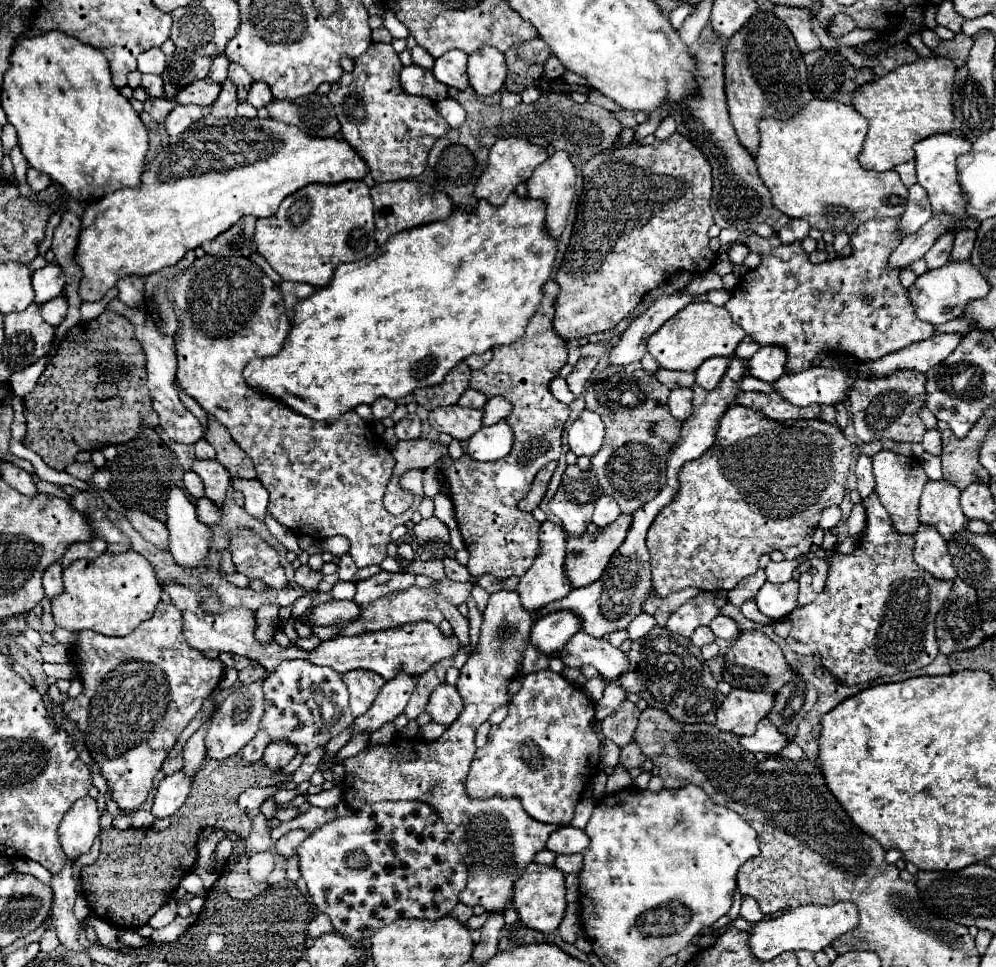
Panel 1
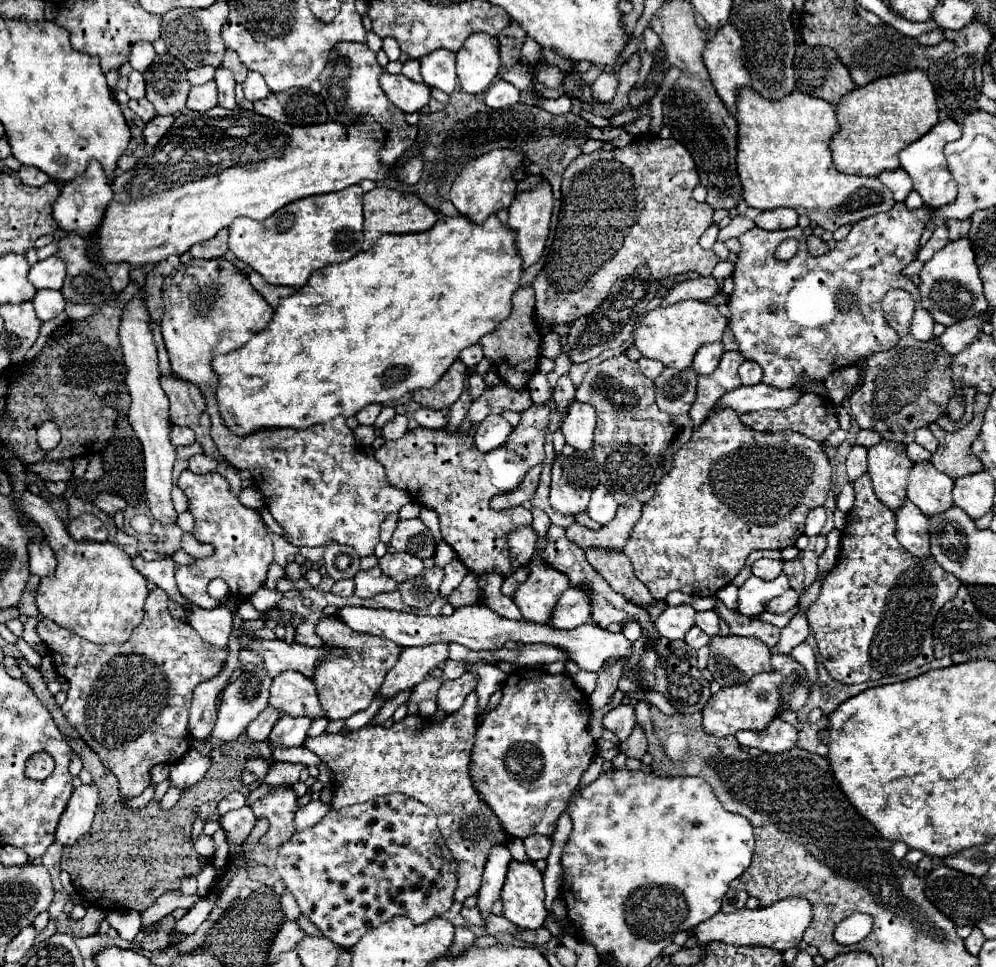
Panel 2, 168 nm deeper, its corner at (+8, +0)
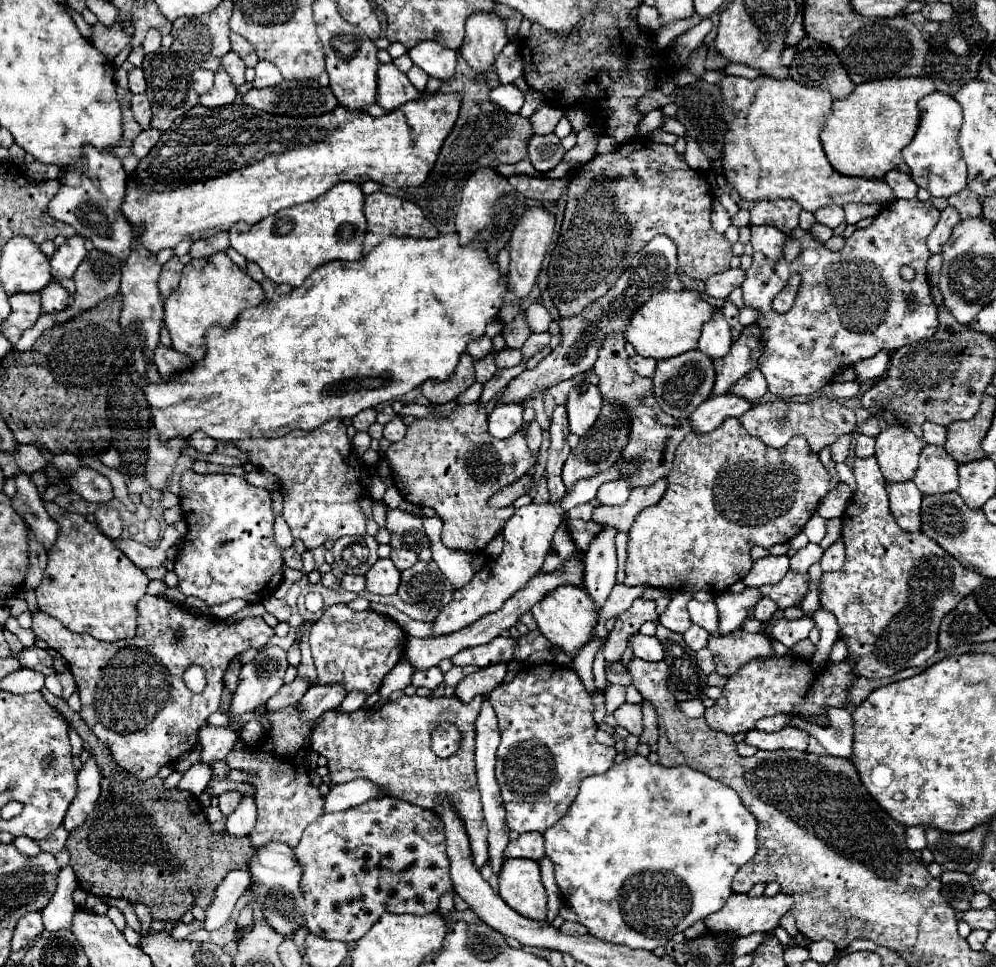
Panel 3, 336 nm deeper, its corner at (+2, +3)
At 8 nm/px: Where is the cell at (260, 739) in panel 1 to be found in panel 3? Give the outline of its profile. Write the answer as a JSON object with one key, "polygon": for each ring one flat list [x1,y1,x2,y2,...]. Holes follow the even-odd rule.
{"polygon":[[297,677,293,683,281,685,281,689,267,701,267,711,271,713,271,711,279,711,283,707,295,705,307,689,309,689,309,681,303,677]]}

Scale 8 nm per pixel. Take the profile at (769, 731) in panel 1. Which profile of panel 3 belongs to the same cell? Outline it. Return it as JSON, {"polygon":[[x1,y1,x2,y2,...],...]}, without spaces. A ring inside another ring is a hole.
{"polygon":[[783,727,781,731,775,733,765,733,759,729,747,731,745,733,745,743,753,745,757,749,767,749,767,751,775,751,775,749,797,749,797,751,805,751,807,749,807,737,809,733,797,727]]}

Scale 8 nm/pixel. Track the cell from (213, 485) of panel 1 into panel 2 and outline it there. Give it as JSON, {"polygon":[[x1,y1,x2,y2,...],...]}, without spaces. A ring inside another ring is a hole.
{"polygon":[[185,470,179,476,177,486,181,486,181,490,185,492,189,500,189,512,195,518,193,536,199,542,207,542,215,546,215,552,205,560,193,562,189,566,177,564,175,580,179,592,201,608,217,608,221,602,207,594,207,584,213,578,221,578,229,586,227,598,247,600,265,584,267,568,273,562,273,542,267,532,267,526,261,522,259,510,245,508,239,502,239,498,231,492,229,482,217,472,193,474]]}

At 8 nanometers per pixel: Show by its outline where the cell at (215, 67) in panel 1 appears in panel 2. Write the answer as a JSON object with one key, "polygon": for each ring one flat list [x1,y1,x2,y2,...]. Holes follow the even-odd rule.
{"polygon":[[201,66,201,68,189,70,187,72,187,80,189,80,191,86,197,86,197,84,205,84,205,82,213,80,213,74,215,74,213,66]]}

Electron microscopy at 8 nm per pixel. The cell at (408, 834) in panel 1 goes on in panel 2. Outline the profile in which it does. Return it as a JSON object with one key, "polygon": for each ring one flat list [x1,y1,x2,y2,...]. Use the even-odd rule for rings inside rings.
{"polygon":[[389,794,389,796,381,796,363,804,355,804,355,806,347,806,341,810,329,810,325,814,325,818,321,822,317,822,311,828,305,828,301,832,295,832,293,838,289,842,285,842,279,848,279,856,277,856,277,872,283,878,287,890,295,896,299,910,303,916,307,916,311,920,311,924,315,924,323,936,327,936,331,942,335,942,341,948,351,948,353,944,357,944,357,940,367,932,373,930,375,926,379,926,381,922,387,922,393,916,407,916,413,920,413,924,423,924,425,920,437,918,443,912,447,912,453,904,453,892,457,888,457,862,453,858,453,854,449,852,445,838,441,836,439,828,437,828,437,816,433,816,433,810,427,808,425,804,421,804,419,800,413,800,409,796,403,794]]}

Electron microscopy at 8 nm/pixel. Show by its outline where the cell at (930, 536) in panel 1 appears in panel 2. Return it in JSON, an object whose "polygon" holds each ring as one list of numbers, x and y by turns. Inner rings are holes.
{"polygon":[[905,498,901,508,895,512,897,528,895,536,899,544,913,556,923,558,929,556,929,522,927,516,909,500]]}

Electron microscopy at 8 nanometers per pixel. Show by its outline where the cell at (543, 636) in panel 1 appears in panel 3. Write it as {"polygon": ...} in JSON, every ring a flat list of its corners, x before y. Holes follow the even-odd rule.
{"polygon":[[603,529,599,537,591,541,589,551,585,553,585,573,583,573,583,587,589,599,601,609,615,585,617,573,617,555,615,555,615,535,617,529]]}

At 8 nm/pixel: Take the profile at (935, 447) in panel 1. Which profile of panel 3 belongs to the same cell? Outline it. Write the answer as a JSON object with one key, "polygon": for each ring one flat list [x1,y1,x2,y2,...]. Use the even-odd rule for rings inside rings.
{"polygon":[[923,423,921,429,923,429,923,437,925,437,927,443,939,445,939,447,945,445,945,441,947,441,947,429,945,429,943,425,937,425,937,423]]}

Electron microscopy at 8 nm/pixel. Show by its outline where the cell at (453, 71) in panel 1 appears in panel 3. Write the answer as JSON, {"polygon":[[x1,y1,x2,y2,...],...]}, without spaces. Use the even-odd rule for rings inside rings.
{"polygon":[[423,41,407,51,411,61,421,67,429,77,451,81,457,67,457,51,451,51,435,41]]}

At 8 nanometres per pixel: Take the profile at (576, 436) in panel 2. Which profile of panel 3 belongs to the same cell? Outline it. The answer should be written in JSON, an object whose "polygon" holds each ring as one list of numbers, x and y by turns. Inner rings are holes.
{"polygon":[[591,383,577,385,567,397,567,417,571,433,583,437,597,421,599,411,601,411,599,389]]}

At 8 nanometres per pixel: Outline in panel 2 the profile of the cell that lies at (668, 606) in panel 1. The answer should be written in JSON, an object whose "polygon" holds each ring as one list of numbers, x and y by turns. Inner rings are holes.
{"polygon":[[587,548,587,562,611,584,611,588,625,598,631,598,637,606,653,604,653,596,647,592,647,586,633,576,631,562,623,552,609,552,603,548]]}

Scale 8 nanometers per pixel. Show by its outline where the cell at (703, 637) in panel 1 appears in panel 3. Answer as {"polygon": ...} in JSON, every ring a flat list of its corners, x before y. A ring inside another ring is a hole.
{"polygon":[[691,625,691,627,689,627,689,631,685,631,685,633,683,633,683,639,685,639,685,643,687,643,687,647,689,647,689,649,699,651,699,649,703,649,703,647,707,645,709,633,707,633,705,629,701,629,699,625]]}

